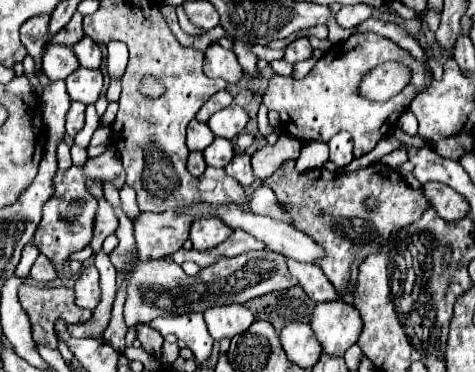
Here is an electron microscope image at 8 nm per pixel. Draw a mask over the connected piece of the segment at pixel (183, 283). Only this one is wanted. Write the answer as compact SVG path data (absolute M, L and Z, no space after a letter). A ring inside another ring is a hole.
M250 251L232 259L220 259L218 263L204 267L198 275L190 277L170 259L154 259L146 263L138 263L130 281L128 281L128 297L124 303L124 321L127 327L148 323L156 317L174 317L182 313L204 313L216 305L232 305L232 303L246 303L254 297L282 291L294 287L298 281L288 273L284 257L274 251ZM160 301L166 301L166 313L162 305L160 315Z

